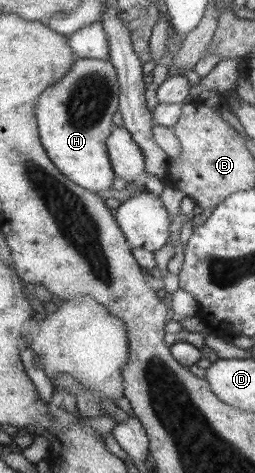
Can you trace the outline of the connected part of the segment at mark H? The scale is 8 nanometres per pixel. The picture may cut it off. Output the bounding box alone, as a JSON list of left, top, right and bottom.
[34,59,120,192]

